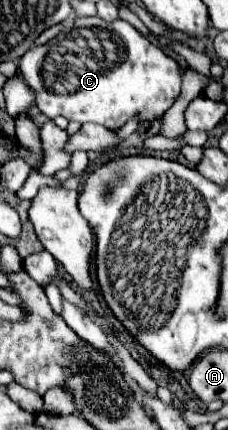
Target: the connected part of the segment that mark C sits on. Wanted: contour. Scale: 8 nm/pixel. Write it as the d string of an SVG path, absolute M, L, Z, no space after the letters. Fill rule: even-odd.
M78 17L70 25L70 29L62 29L46 45L30 49L20 59L20 73L36 93L38 109L49 119L62 115L68 121L80 124L98 123L109 129L126 125L132 117L138 117L140 125L158 119L180 97L184 77L180 63L168 57L160 47L150 43L130 23L126 23L124 19L106 23L100 17Z

